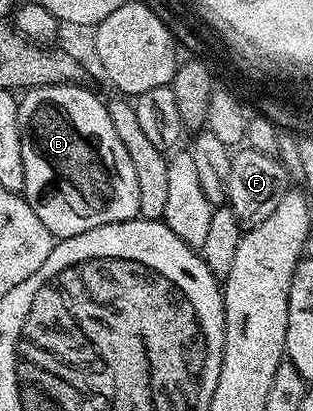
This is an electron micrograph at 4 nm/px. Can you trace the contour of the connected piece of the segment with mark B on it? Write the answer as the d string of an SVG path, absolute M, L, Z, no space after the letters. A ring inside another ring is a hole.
M76 83L31 87L20 96L17 108L23 149L23 194L31 209L35 209L35 217L58 240L70 239L108 223L138 218L139 185L135 181L135 168L131 166L131 157L127 157L127 149L123 149L123 141L115 134L115 125L111 125L105 105L104 98Z

